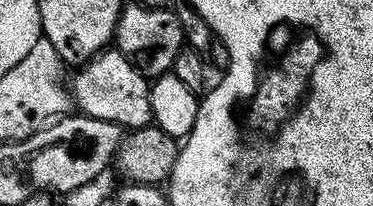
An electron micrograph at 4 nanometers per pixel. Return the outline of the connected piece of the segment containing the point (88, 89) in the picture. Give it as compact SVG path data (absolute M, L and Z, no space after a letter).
M105 50L99 56L93 56L77 71L80 73L77 74L76 81L70 84L75 103L76 100L80 103L79 111L85 116L119 124L124 130L149 127L152 124L148 97L150 80L139 71L143 72L129 57L115 50Z

